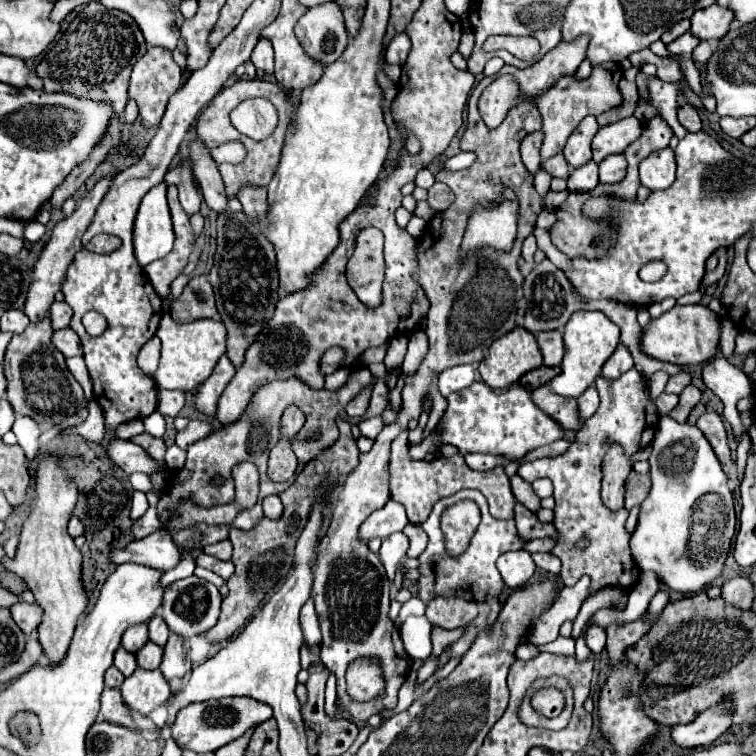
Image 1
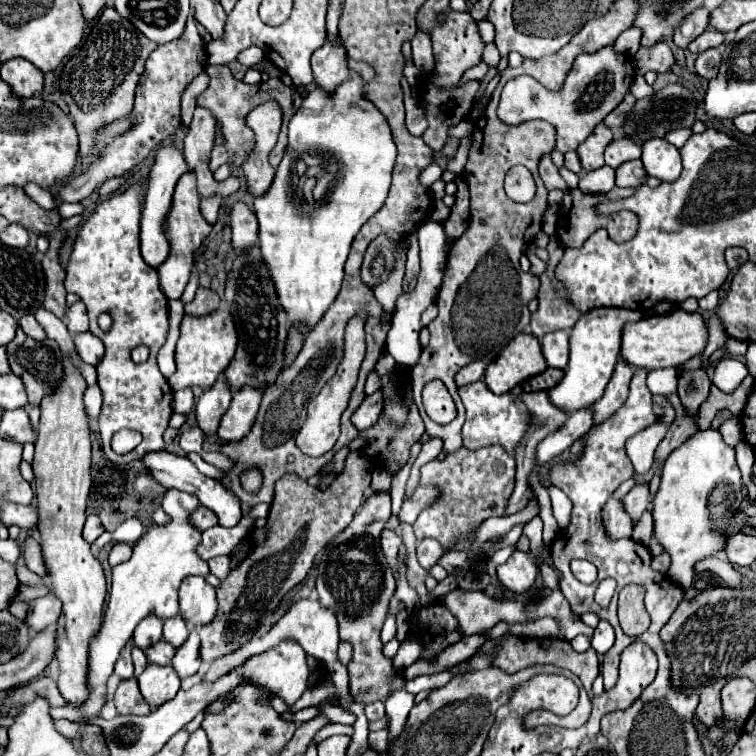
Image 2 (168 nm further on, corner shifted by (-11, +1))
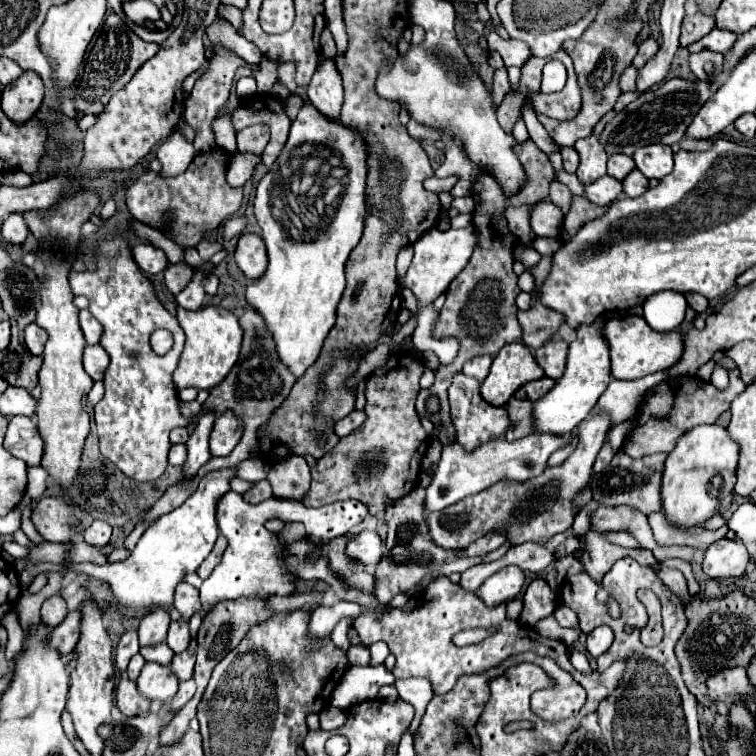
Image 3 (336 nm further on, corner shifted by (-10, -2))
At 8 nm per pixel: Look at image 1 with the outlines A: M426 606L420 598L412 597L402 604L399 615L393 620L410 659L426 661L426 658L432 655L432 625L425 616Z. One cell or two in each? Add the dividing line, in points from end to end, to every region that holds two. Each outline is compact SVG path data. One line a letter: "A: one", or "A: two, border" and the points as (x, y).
A: two, border (424, 615), (409, 615), (399, 629)

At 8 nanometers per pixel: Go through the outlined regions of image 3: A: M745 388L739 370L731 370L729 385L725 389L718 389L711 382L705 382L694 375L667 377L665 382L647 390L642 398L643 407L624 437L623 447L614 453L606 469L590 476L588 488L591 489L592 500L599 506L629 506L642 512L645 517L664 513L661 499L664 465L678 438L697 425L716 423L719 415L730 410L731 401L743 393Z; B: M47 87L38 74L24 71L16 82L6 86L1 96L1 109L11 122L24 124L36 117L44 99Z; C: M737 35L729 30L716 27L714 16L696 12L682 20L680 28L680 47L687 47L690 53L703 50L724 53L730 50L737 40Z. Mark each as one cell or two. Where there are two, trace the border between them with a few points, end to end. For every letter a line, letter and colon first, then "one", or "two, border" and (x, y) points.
A: two, border (620, 451), (634, 458), (658, 452), (663, 452), (666, 455)
B: one
C: two, border (716, 27), (713, 27), (699, 39), (686, 46)

